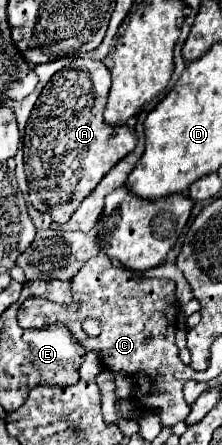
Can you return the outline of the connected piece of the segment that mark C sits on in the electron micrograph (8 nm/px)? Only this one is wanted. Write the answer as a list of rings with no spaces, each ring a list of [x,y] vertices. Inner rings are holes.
[[[99,252],[71,280],[71,292],[73,300],[69,306],[45,298],[27,298],[19,308],[19,324],[23,328],[65,324],[85,350],[99,354],[107,370],[137,380],[131,396],[135,404],[143,410],[157,412],[163,426],[175,426],[185,420],[191,406],[183,400],[183,384],[191,380],[193,368],[179,360],[179,348],[175,344],[175,282],[163,278],[135,280],[125,268],[111,266],[111,260]],[[89,316],[101,320],[103,330],[97,338],[85,336],[82,329],[83,320]]]

